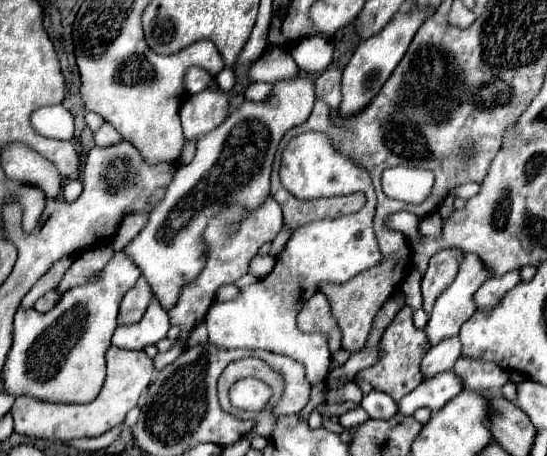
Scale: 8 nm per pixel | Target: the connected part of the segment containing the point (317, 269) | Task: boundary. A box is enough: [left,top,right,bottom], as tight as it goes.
[206,187,382,385]

